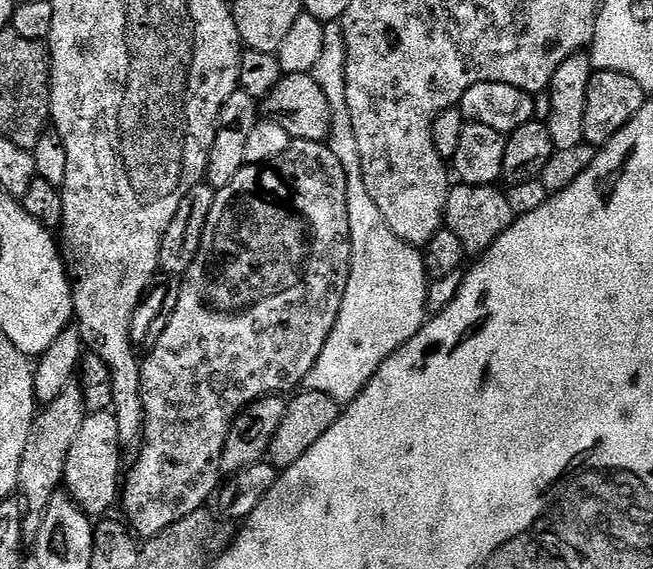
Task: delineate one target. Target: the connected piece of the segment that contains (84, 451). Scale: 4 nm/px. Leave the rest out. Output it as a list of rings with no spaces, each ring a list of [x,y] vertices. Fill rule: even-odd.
[[[111,411],[85,415],[82,430],[78,430],[78,438],[74,438],[74,446],[70,446],[70,454],[66,458],[63,487],[67,495],[71,496],[89,517],[107,517],[111,513],[108,511],[115,504],[117,507],[118,497],[122,492],[120,455],[122,449],[118,438],[118,422]]]

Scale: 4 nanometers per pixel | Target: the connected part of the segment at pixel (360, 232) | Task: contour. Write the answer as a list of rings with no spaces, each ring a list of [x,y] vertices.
[[[340,22],[324,24],[324,37],[322,38],[322,54],[310,75],[322,86],[326,94],[326,102],[330,102],[332,111],[332,132],[328,135],[327,145],[332,149],[334,158],[342,162],[342,170],[346,170],[346,206],[350,214],[350,230],[352,231],[352,265],[350,278],[346,282],[346,294],[342,298],[342,310],[338,314],[338,322],[326,338],[326,346],[322,346],[322,354],[318,354],[318,362],[314,362],[314,370],[306,374],[303,387],[309,392],[327,394],[334,398],[334,402],[341,406],[353,404],[362,394],[374,374],[386,363],[390,357],[418,330],[423,328],[429,319],[428,285],[430,283],[424,269],[424,258],[421,249],[415,244],[407,244],[398,234],[386,226],[386,218],[382,218],[382,210],[374,206],[374,198],[370,198],[366,190],[366,182],[362,174],[362,158],[358,154],[358,138],[354,134],[351,124],[351,114],[347,108],[347,50],[343,36],[343,26]]]

